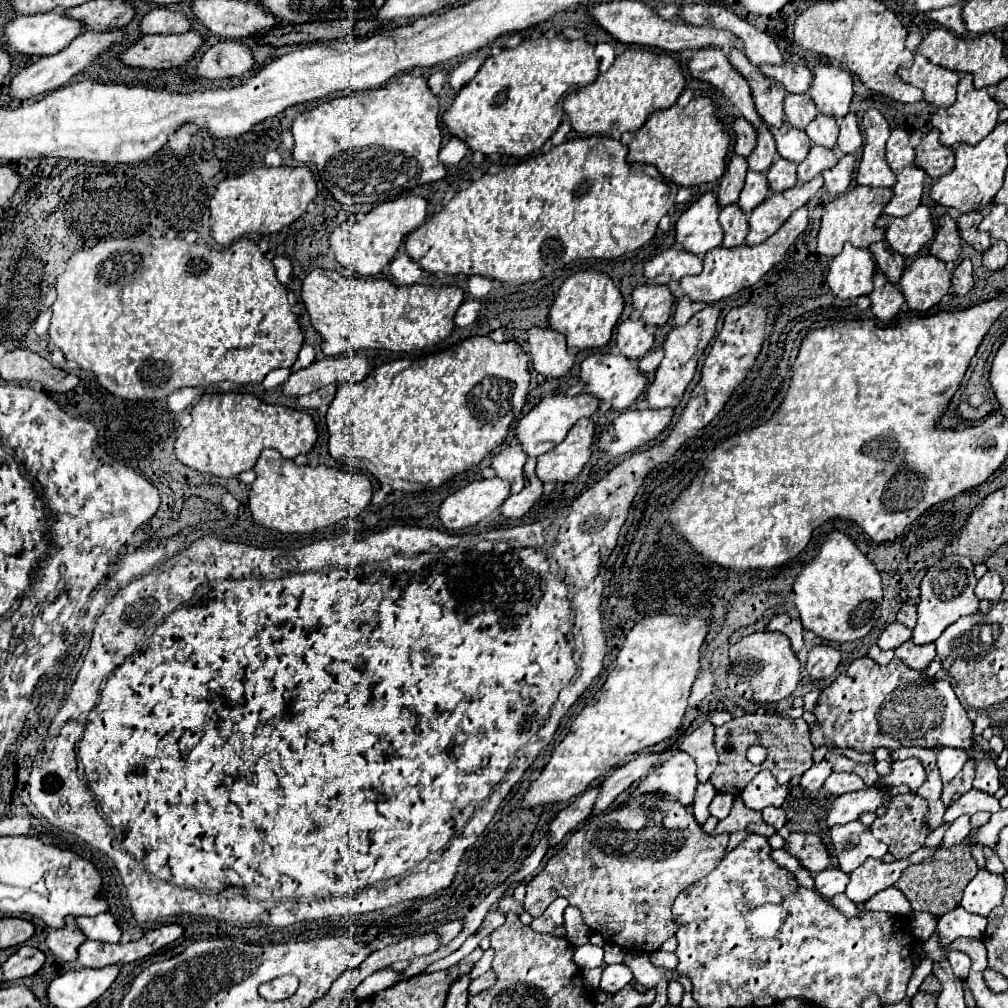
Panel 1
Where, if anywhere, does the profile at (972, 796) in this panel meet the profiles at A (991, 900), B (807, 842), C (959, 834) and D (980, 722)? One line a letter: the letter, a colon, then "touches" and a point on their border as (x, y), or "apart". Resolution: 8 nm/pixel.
A: apart
B: apart
C: touches (960, 816)
D: apart

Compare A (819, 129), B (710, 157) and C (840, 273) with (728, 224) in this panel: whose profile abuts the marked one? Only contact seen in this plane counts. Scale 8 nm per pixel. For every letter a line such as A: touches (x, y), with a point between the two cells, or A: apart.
A: apart
B: apart
C: apart

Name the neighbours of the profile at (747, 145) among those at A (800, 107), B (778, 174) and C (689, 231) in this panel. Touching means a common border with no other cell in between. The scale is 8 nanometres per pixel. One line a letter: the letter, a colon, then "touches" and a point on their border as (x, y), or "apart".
A: apart
B: apart
C: apart

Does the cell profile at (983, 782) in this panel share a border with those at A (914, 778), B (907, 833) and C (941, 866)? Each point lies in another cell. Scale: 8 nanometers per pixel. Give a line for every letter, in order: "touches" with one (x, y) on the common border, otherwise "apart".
A: apart
B: apart
C: apart

